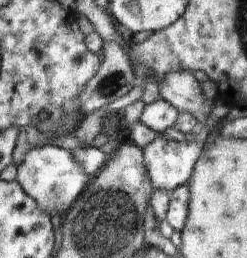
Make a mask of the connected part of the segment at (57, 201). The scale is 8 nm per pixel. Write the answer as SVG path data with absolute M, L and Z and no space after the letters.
M46 144L40 147L33 147L16 167L16 181L48 209L48 213L58 211L59 215L64 215L75 199L82 193L91 181L91 177L80 167L70 150Z

